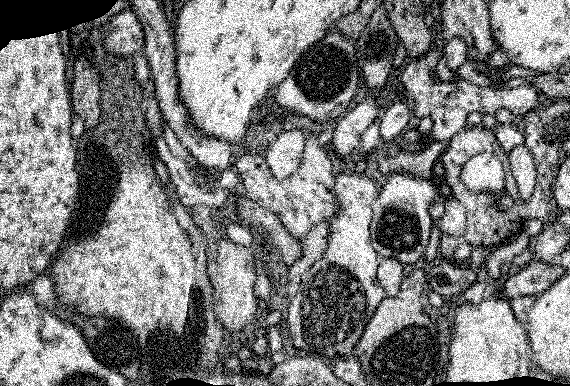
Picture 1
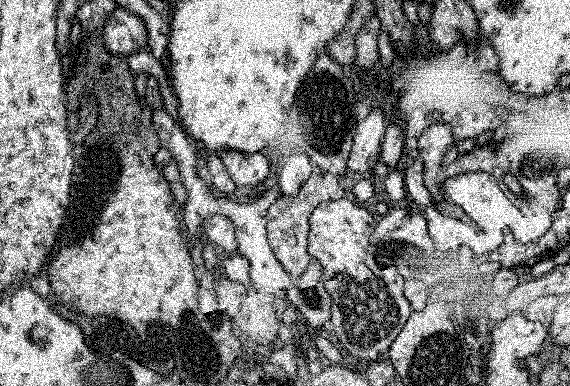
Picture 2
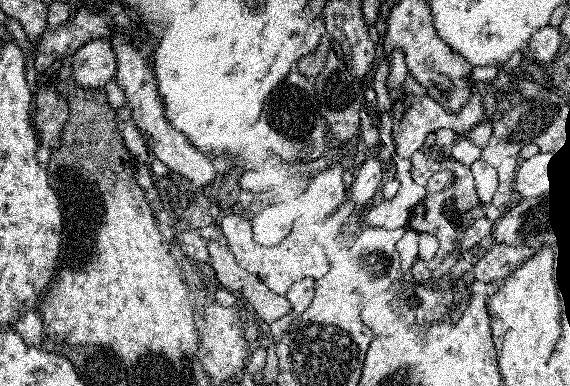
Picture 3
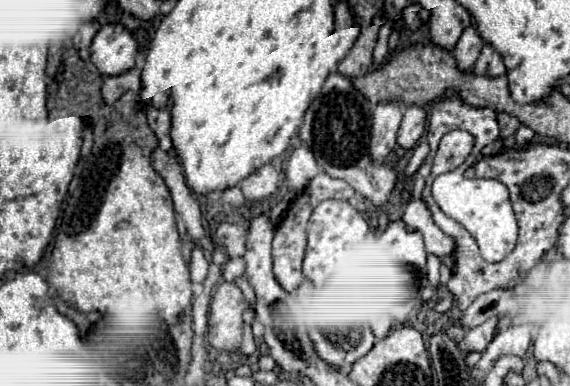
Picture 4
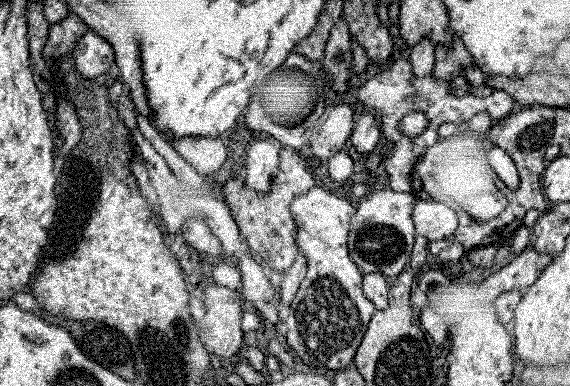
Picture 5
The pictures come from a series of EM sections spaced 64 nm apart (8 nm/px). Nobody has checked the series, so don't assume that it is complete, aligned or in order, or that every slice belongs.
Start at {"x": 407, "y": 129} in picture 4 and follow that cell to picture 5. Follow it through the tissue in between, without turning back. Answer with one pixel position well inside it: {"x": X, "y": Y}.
{"x": 365, "y": 138}

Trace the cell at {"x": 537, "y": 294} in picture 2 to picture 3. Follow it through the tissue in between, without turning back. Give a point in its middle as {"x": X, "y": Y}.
{"x": 497, "y": 263}

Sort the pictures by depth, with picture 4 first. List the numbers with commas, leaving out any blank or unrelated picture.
4, 2, 5, 1, 3

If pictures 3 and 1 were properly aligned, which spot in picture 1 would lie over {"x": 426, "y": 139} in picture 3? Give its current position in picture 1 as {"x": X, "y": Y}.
{"x": 469, "y": 122}

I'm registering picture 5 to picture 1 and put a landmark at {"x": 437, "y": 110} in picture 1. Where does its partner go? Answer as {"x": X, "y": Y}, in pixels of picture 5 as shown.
{"x": 408, "y": 127}

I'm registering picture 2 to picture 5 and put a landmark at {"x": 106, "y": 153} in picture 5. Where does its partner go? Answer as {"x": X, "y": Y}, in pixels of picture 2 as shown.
{"x": 130, "y": 138}

